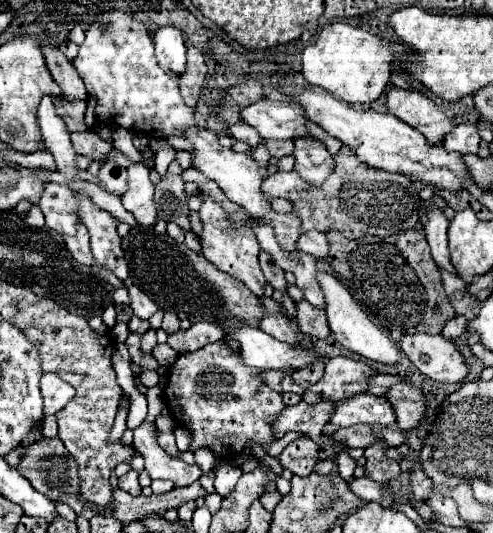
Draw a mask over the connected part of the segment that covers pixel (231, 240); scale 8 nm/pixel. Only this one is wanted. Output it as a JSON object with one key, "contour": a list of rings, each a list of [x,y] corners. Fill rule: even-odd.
{"contour":[[[205,196],[205,202],[199,210],[199,218],[201,218],[201,224],[203,224],[203,230],[199,234],[199,240],[201,240],[201,246],[203,246],[203,256],[211,264],[215,264],[221,272],[227,272],[229,276],[241,280],[255,296],[263,298],[267,280],[265,280],[263,270],[259,266],[261,246],[257,242],[257,236],[255,236],[253,228],[247,228],[243,224],[233,224],[229,220],[229,216],[225,214],[225,210],[219,204],[215,204],[209,196]]]}

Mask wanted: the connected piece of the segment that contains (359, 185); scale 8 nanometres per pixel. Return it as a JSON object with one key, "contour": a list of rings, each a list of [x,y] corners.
{"contour":[[[341,150],[335,156],[335,170],[321,188],[305,184],[305,180],[301,180],[301,176],[297,176],[297,172],[291,170],[271,174],[261,184],[261,190],[269,196],[281,196],[293,202],[293,208],[301,218],[301,234],[309,230],[337,230],[349,240],[357,240],[365,234],[391,236],[401,230],[417,228],[419,210],[423,208],[419,192],[407,176],[375,170],[359,162],[349,150]]]}

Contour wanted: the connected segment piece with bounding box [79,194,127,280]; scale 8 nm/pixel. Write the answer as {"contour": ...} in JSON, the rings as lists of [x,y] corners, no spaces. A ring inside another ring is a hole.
{"contour":[[[81,194],[81,222],[89,228],[91,234],[91,252],[95,258],[95,264],[111,270],[117,278],[127,278],[127,264],[125,264],[125,252],[121,248],[121,238],[117,234],[117,220],[97,208],[89,196]]]}

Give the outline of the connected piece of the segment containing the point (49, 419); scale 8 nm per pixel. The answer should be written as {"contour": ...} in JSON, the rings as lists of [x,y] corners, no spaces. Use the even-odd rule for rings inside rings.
{"contour":[[[54,415],[45,416],[41,427],[43,437],[55,438],[58,436],[58,425]]]}

